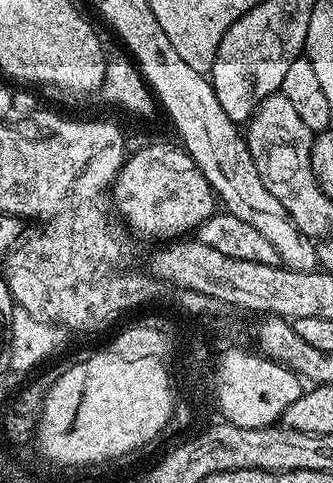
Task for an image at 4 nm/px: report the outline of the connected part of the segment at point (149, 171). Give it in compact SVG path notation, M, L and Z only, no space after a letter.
M149 144L146 148L139 149L134 156L132 153L117 175L111 189L111 199L115 205L116 215L134 233L137 231L141 236L163 236L165 240L184 237L192 233L189 232L192 228L193 231L200 229L201 224L211 219L219 208L217 195L207 182L207 178L203 178L199 166L195 166L195 162L184 148L180 146L172 148L169 144Z

